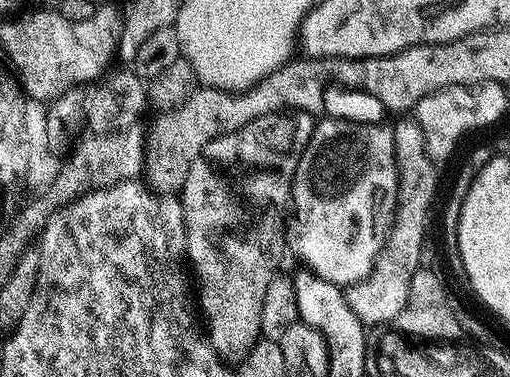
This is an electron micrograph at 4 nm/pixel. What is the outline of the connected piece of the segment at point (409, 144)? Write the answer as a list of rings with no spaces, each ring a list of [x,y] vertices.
[[[413,117],[398,119],[401,120],[392,124],[397,162],[397,210],[393,213],[393,223],[367,277],[352,283],[344,292],[351,313],[355,313],[355,317],[359,317],[359,321],[366,325],[391,321],[407,305],[411,277],[420,268],[420,249],[427,242],[425,222],[429,219],[429,210],[437,195],[437,171],[433,168],[436,166],[425,151],[421,126]]]

